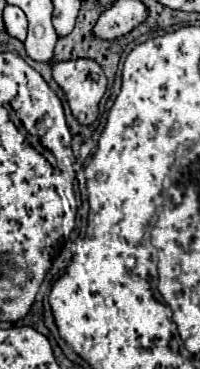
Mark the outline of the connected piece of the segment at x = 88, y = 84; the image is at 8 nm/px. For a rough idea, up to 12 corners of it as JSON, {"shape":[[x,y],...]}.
{"shape":[[56,63],[54,81],[80,125],[92,125],[106,91],[98,63]]}

